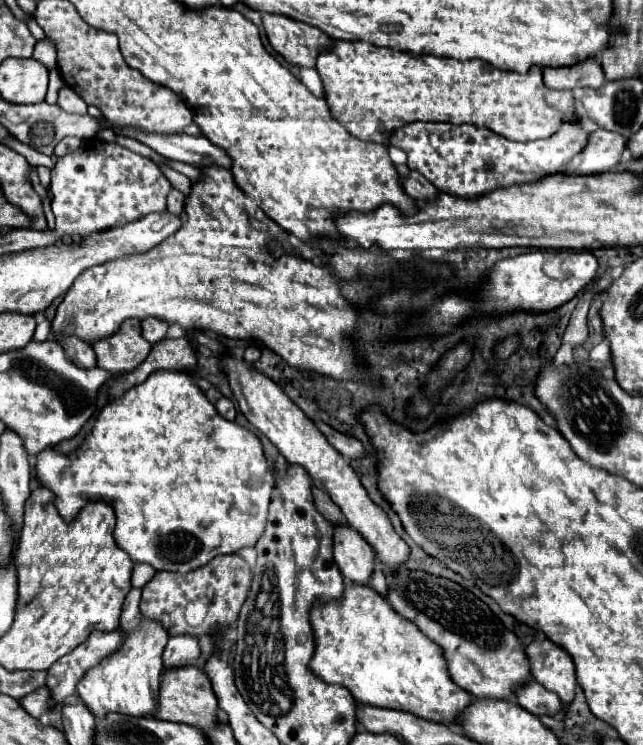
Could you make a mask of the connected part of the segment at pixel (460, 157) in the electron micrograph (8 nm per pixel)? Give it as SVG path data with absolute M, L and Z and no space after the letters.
M578 121L562 123L560 131L548 139L530 143L514 143L492 131L474 125L452 123L408 123L390 137L390 145L400 147L408 155L408 167L422 173L434 187L458 197L480 197L498 187L538 181L546 173L554 173L564 161L578 155L588 143L588 133Z

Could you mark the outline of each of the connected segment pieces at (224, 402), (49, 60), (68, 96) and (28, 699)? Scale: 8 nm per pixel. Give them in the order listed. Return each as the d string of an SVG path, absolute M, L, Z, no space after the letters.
M222 397L222 399L216 403L216 411L218 411L224 419L228 419L228 421L234 421L234 417L236 417L234 403L232 403L230 399L226 399L226 397Z
M44 39L44 41L40 41L36 45L32 57L38 59L40 63L44 63L48 69L56 69L56 49L48 39Z
M66 85L58 93L58 105L64 111L68 111L68 113L80 113L80 115L84 115L86 113L86 107L88 107L84 103L84 99L78 93L74 93L70 87L66 87Z
M46 687L32 691L30 695L24 695L22 699L18 699L18 703L22 703L22 707L26 707L26 711L34 717L48 713L48 701L50 701L50 695L48 695Z

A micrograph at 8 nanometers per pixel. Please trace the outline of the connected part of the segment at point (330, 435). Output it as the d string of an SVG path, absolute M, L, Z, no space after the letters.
M314 421L314 423L316 423L316 427L320 429L320 433L328 439L328 443L334 445L334 449L336 449L340 455L344 455L344 457L348 457L348 459L356 459L356 457L360 457L360 455L364 453L362 443L360 443L358 439L348 437L348 435L342 435L342 433L334 431L332 427L328 427L328 425L322 423L322 421Z

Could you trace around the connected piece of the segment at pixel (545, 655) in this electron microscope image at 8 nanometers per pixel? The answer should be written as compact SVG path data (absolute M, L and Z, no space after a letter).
M536 639L526 647L526 657L530 659L532 677L548 691L554 691L560 697L562 707L568 707L576 689L574 663L570 655L548 639Z

